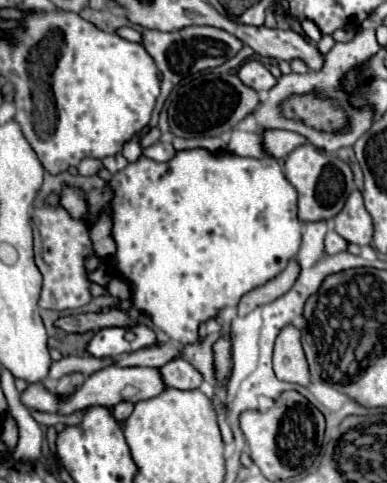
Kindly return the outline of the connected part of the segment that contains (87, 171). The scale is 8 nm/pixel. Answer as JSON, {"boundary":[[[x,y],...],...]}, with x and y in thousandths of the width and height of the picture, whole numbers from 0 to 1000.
{"boundary":[[[217,327],[217,331],[202,340],[202,356],[207,356],[212,364],[253,360],[258,348],[264,348],[264,335],[258,335],[258,331],[243,331],[243,327]]]}

